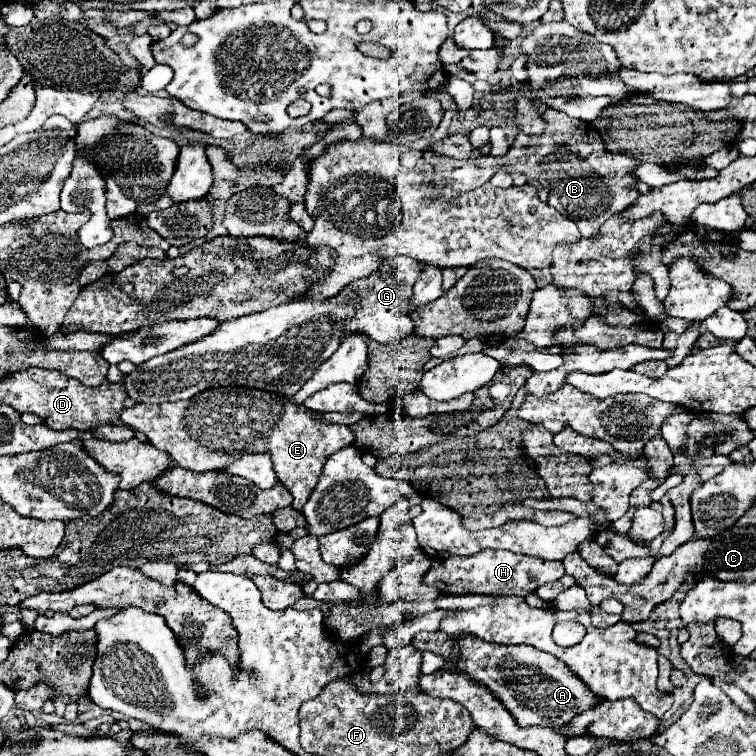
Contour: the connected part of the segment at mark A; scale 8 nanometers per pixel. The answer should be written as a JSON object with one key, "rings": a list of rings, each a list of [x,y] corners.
{"rings":[[[417,632],[411,644],[423,652],[431,650],[439,656],[449,656],[453,646],[461,650],[459,668],[473,676],[475,682],[487,686],[503,706],[513,714],[519,726],[549,726],[561,728],[579,712],[597,704],[597,696],[585,688],[585,684],[555,656],[541,652],[533,646],[499,646],[491,642],[483,642],[475,636],[463,636],[459,644],[443,632]]]}

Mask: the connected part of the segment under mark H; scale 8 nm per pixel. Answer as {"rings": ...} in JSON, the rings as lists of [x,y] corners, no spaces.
{"rings":[[[483,550],[475,556],[455,556],[445,560],[435,560],[425,584],[437,586],[441,594],[515,594],[527,596],[535,592],[541,584],[555,582],[565,574],[561,562],[551,562],[543,558],[533,558],[527,554],[515,554],[509,550]]]}

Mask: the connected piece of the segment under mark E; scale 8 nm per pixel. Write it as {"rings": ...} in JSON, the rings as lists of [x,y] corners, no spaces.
{"rings":[[[211,388],[191,400],[135,404],[121,412],[121,420],[143,432],[155,448],[169,452],[177,466],[195,472],[223,470],[243,454],[267,452],[279,482],[285,484],[295,498],[295,510],[301,510],[315,490],[327,456],[355,442],[355,434],[349,426],[325,422],[303,404],[259,388]]]}

